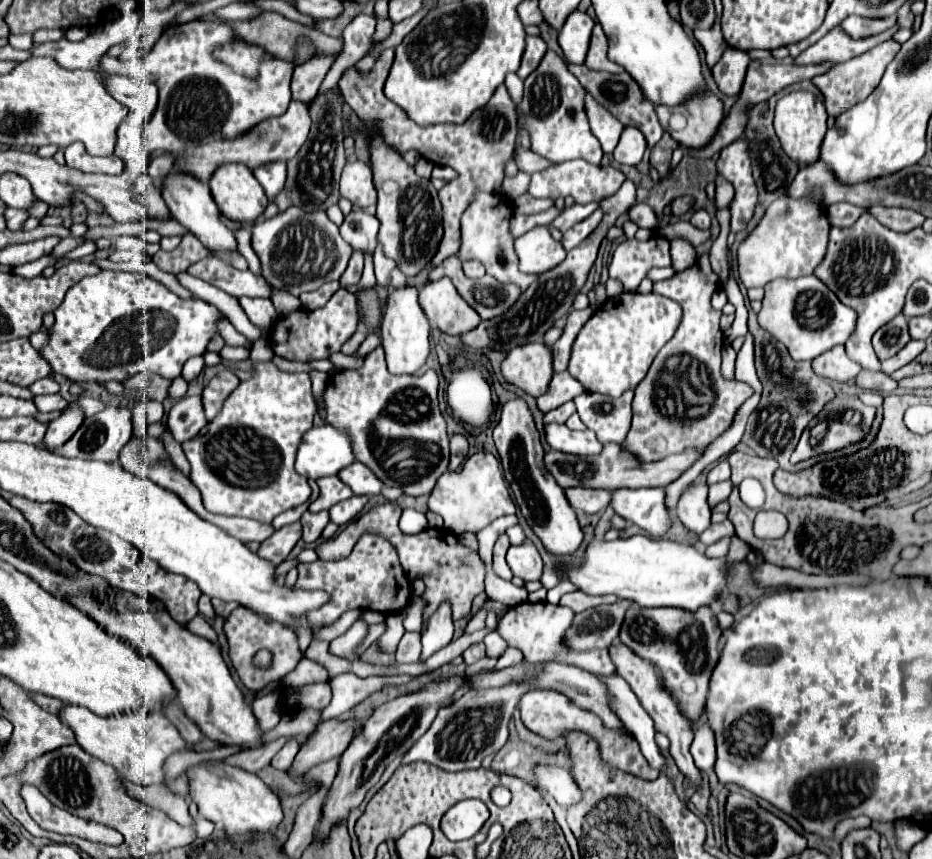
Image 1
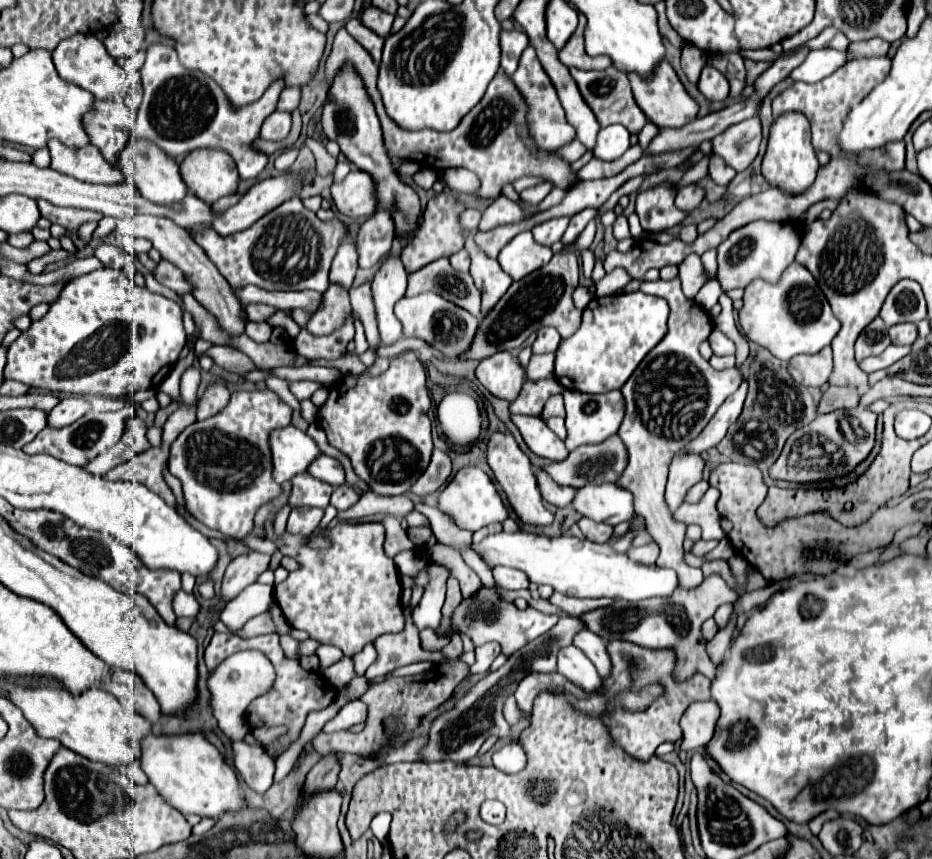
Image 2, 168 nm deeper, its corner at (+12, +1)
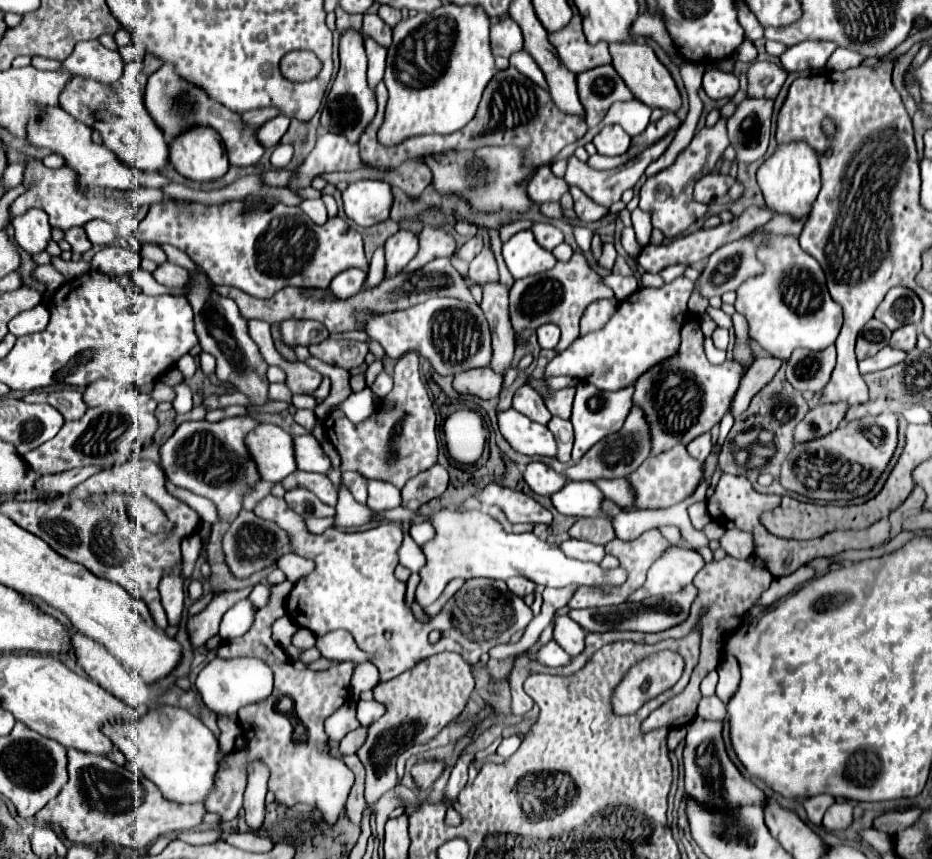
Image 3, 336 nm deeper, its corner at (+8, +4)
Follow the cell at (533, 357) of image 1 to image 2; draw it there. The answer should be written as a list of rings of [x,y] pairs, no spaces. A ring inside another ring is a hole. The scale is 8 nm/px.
[[[502,350],[482,360],[476,368],[476,376],[494,396],[514,402],[526,382],[526,368],[512,352]]]

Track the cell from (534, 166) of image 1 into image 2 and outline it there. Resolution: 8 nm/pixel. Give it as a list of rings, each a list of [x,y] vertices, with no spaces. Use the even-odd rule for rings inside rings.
[[[574,140],[572,144],[566,144],[564,148],[558,148],[558,156],[566,158],[566,162],[576,162],[584,152],[586,152],[586,148],[578,140]]]

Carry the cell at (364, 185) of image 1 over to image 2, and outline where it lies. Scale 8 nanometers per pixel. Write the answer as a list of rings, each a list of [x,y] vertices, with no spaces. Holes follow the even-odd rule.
[[[350,170],[344,180],[332,182],[330,194],[338,212],[348,218],[362,218],[374,212],[372,178],[362,170]]]

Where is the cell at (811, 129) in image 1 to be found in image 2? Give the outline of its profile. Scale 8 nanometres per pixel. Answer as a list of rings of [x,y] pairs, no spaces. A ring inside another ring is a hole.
[[[782,112],[778,118],[770,124],[770,136],[768,136],[768,148],[762,160],[762,174],[764,178],[784,188],[784,192],[802,192],[806,190],[818,172],[818,160],[810,138],[810,122],[802,116],[802,112]]]

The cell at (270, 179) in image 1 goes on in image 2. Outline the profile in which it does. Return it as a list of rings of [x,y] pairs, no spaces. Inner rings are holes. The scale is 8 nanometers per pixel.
[[[152,42],[146,48],[142,86],[144,100],[138,108],[138,118],[134,124],[136,138],[156,144],[170,158],[182,158],[196,148],[226,150],[234,158],[242,180],[256,178],[268,164],[268,156],[252,150],[250,144],[258,138],[260,124],[266,120],[266,116],[276,110],[284,80],[274,80],[260,100],[234,108],[224,90],[210,76],[180,64],[174,44]]]

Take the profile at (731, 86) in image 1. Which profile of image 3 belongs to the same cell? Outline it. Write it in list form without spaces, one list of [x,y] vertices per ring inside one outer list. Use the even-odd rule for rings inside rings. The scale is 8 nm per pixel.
[[[710,69],[704,73],[702,89],[710,99],[724,99],[724,97],[730,99],[738,91],[738,79],[732,73]]]

